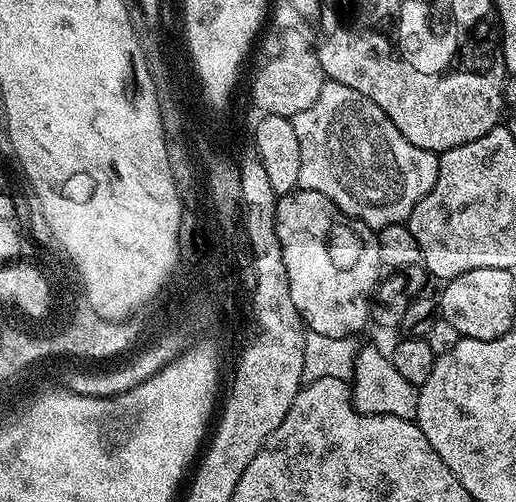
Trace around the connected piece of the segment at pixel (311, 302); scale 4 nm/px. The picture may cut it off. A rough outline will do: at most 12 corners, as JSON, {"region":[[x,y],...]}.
{"region":[[330,198],[277,199],[282,262],[307,331],[369,327],[376,232]]}

